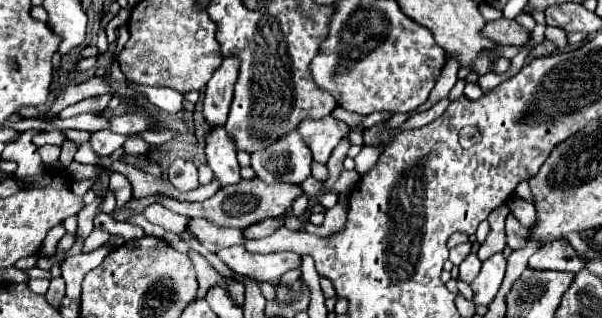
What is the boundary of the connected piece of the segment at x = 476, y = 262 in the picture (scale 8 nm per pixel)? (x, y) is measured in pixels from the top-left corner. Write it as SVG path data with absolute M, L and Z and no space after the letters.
M470 253L462 263L460 263L460 279L464 279L466 283L472 283L474 277L480 273L480 259L478 255Z

